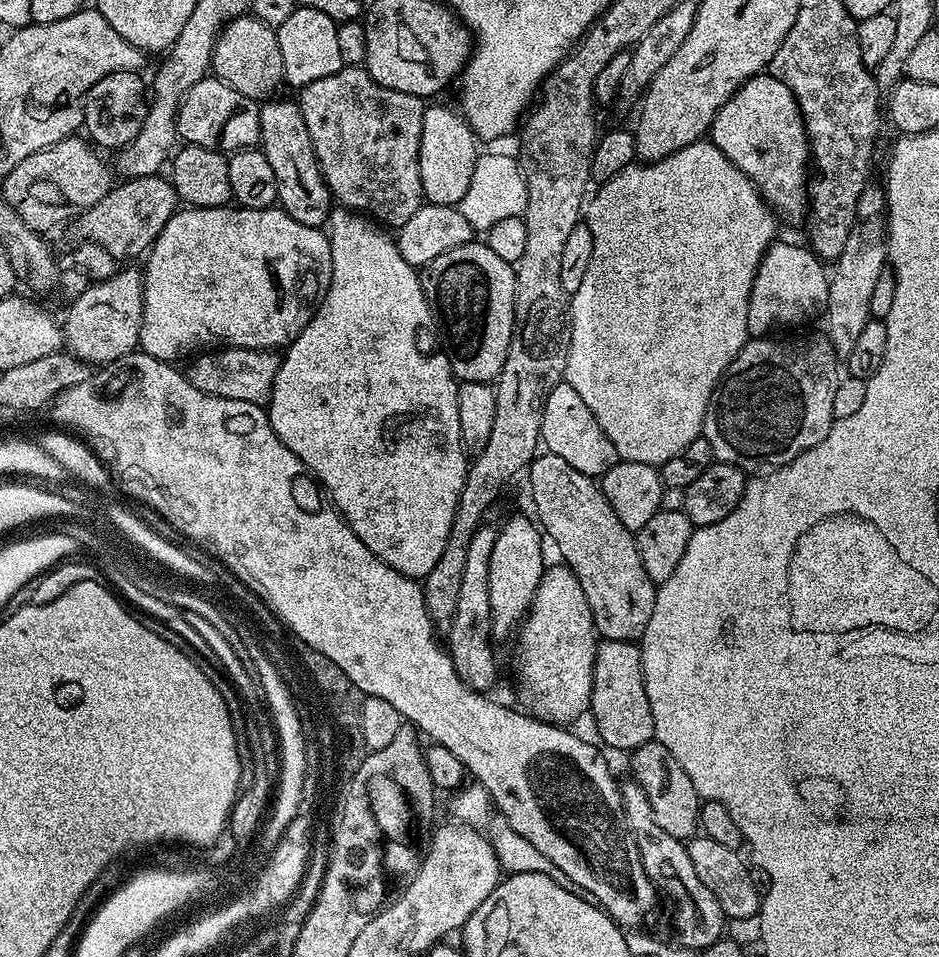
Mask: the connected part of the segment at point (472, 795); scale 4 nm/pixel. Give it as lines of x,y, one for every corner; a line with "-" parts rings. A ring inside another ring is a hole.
469,783
467,786
461,787
453,796
456,796
452,800
452,812
456,815
453,817
459,823
467,824
469,828
479,828
483,831
492,844
500,867
505,873
546,874
550,878
554,878
554,882
558,882
558,886
562,886
562,890
577,891
576,884
570,882
570,878
566,878
566,874
562,874
562,870
558,870
558,866
554,866
554,862
550,862
550,858
546,858
538,850
534,850
534,846
530,846
530,842
526,842
526,838
522,838
522,834
513,830
510,822
506,822
506,818
496,811
492,799
488,797
488,791
481,784

